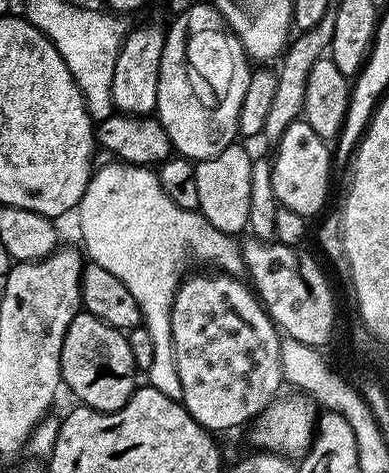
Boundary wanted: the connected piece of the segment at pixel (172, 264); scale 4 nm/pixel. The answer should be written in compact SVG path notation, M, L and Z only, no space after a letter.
M122 161L109 162L111 163L94 170L77 208L79 231L86 249L84 252L92 262L113 273L129 289L129 293L133 293L143 313L142 326L149 329L149 338L153 340L153 365L145 373L146 382L157 389L157 393L165 393L165 397L170 399L182 400L181 377L177 377L177 361L171 336L171 306L188 270L189 255L201 263L213 263L217 266L214 268L226 274L238 276L246 270L242 246L234 236L214 229L198 211L181 209L174 204L165 189L161 188L158 174L152 168Z

